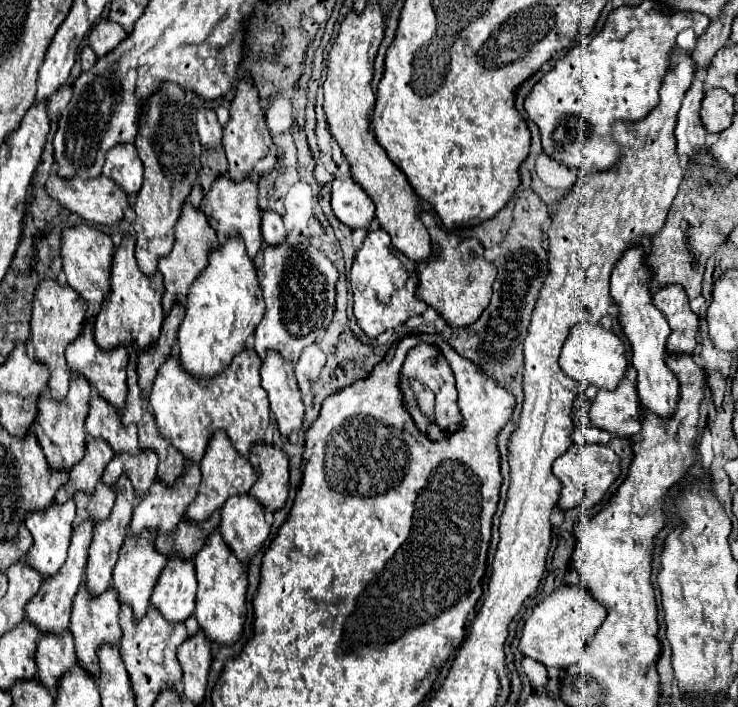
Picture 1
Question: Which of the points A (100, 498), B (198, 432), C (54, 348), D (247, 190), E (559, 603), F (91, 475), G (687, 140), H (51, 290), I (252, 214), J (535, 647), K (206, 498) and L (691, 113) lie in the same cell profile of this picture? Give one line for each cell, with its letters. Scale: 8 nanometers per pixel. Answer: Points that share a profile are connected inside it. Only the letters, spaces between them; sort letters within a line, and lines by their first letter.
A
B
C H
D I
E J
F
G L
K

